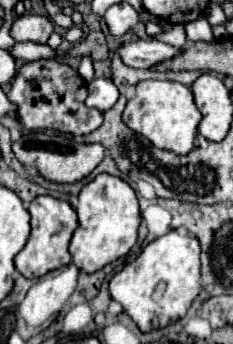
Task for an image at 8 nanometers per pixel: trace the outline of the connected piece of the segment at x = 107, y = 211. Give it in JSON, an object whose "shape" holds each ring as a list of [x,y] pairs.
{"shape":[[[99,174],[79,192],[79,228],[75,230],[69,252],[73,264],[81,272],[97,272],[113,260],[125,256],[137,242],[137,230],[141,224],[141,210],[135,190],[121,178],[111,174]]]}

